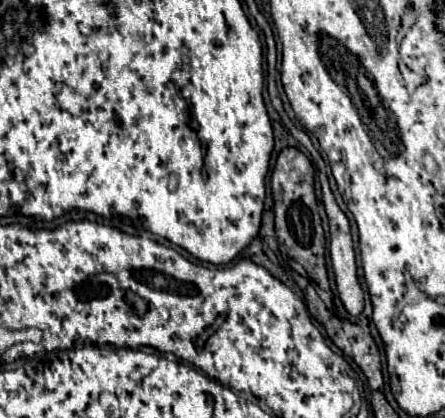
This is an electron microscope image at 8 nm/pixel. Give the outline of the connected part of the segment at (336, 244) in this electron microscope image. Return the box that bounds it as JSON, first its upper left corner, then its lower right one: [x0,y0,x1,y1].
[269,83,365,315]

